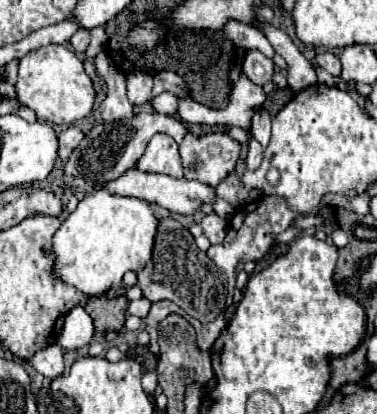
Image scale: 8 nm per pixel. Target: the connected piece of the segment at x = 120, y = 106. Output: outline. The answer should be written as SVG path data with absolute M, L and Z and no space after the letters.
M99 53L95 57L95 67L97 73L105 79L107 93L105 99L101 101L101 117L103 121L117 121L117 119L129 119L133 115L131 103L125 95L125 77L121 71L115 69L115 65L109 61L105 53Z

